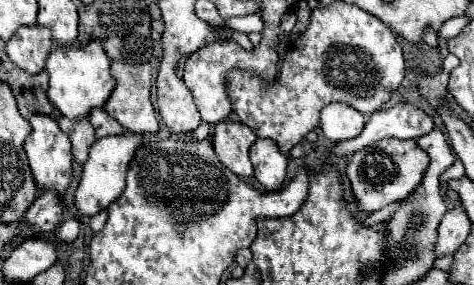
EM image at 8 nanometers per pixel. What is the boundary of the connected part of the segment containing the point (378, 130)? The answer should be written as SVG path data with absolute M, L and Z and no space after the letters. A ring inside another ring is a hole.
M398 103L392 109L376 111L368 117L364 131L356 139L346 139L342 143L332 145L330 155L350 157L354 151L364 149L386 137L396 139L414 139L431 132L435 124L433 119L424 113L420 107L412 103Z

